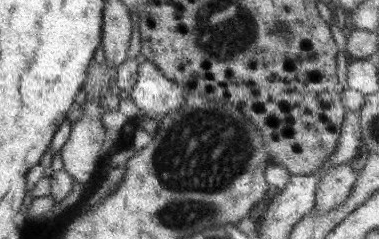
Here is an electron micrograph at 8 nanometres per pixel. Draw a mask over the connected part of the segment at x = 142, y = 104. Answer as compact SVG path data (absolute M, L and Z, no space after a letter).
M144 61L138 66L138 77L131 88L133 102L140 115L163 116L179 108L184 101L184 89L167 78L155 63Z

